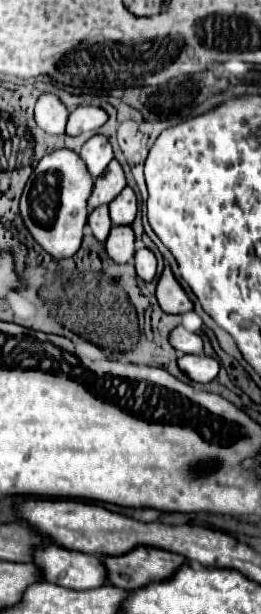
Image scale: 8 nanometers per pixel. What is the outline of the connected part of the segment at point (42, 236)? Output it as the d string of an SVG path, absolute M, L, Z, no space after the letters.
M54 150L34 168L20 198L20 216L32 238L54 258L70 258L78 252L82 230L88 220L86 200L92 192L92 176L72 150Z

